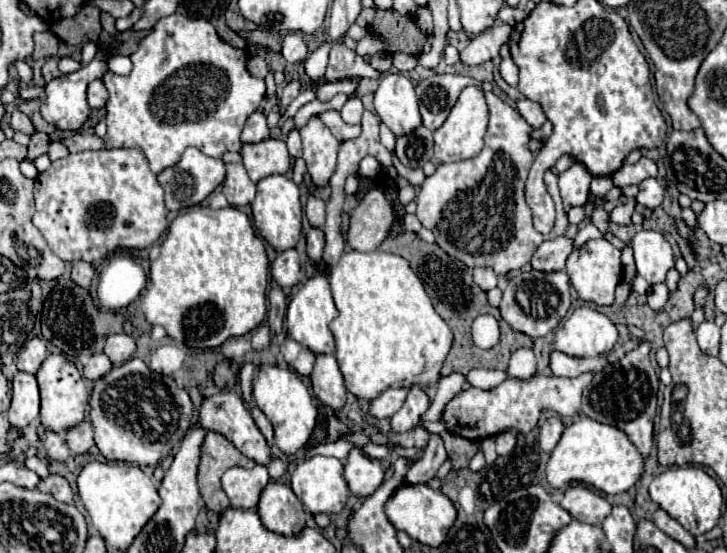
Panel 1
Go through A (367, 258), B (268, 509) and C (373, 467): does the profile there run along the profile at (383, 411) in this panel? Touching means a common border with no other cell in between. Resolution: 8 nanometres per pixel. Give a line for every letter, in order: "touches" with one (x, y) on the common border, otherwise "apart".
A: touches (387, 389)
B: apart
C: apart

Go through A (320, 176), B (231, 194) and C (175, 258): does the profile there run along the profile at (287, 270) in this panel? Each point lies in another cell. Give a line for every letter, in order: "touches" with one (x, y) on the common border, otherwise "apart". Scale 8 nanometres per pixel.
A: apart
B: apart
C: touches (269, 273)

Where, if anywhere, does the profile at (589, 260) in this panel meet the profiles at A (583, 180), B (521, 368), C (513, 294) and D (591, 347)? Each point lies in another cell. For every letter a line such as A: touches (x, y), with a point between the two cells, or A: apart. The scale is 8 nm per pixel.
A: apart
B: apart
C: touches (568, 278)
D: touches (591, 305)

